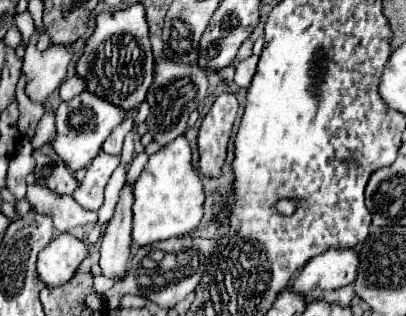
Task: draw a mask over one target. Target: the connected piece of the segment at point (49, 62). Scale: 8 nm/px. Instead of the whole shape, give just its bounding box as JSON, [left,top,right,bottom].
[23,44,73,104]

